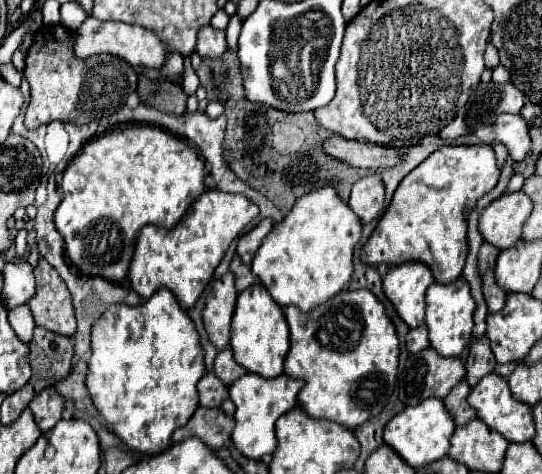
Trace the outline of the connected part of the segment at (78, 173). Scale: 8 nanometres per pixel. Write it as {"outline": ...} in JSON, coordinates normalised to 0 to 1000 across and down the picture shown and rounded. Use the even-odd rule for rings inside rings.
{"outline":[[[245,262],[164,295],[127,342],[113,401],[116,422],[101,443],[98,468],[120,502],[127,549],[161,582],[223,595],[234,582],[234,565],[245,544],[253,489],[271,473],[319,481],[349,443],[352,422],[378,401],[378,342],[360,312],[315,278],[275,262]]]}

